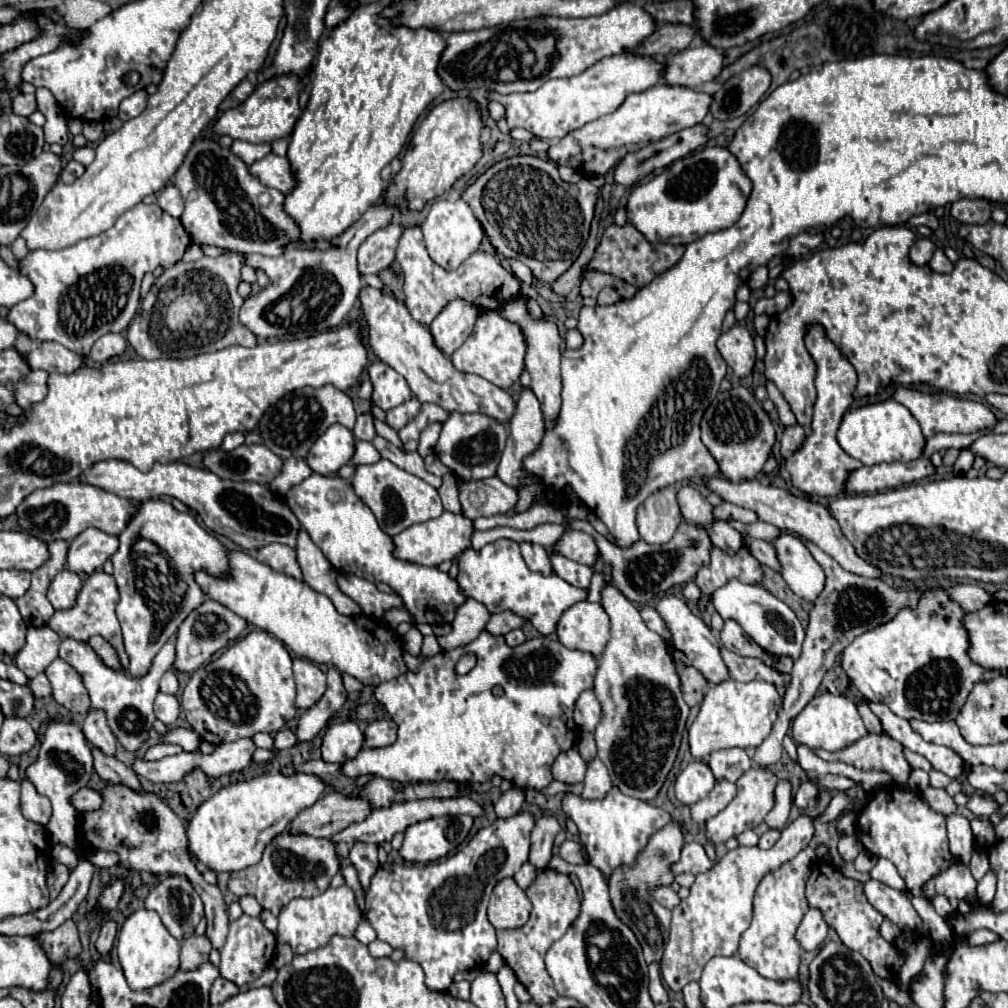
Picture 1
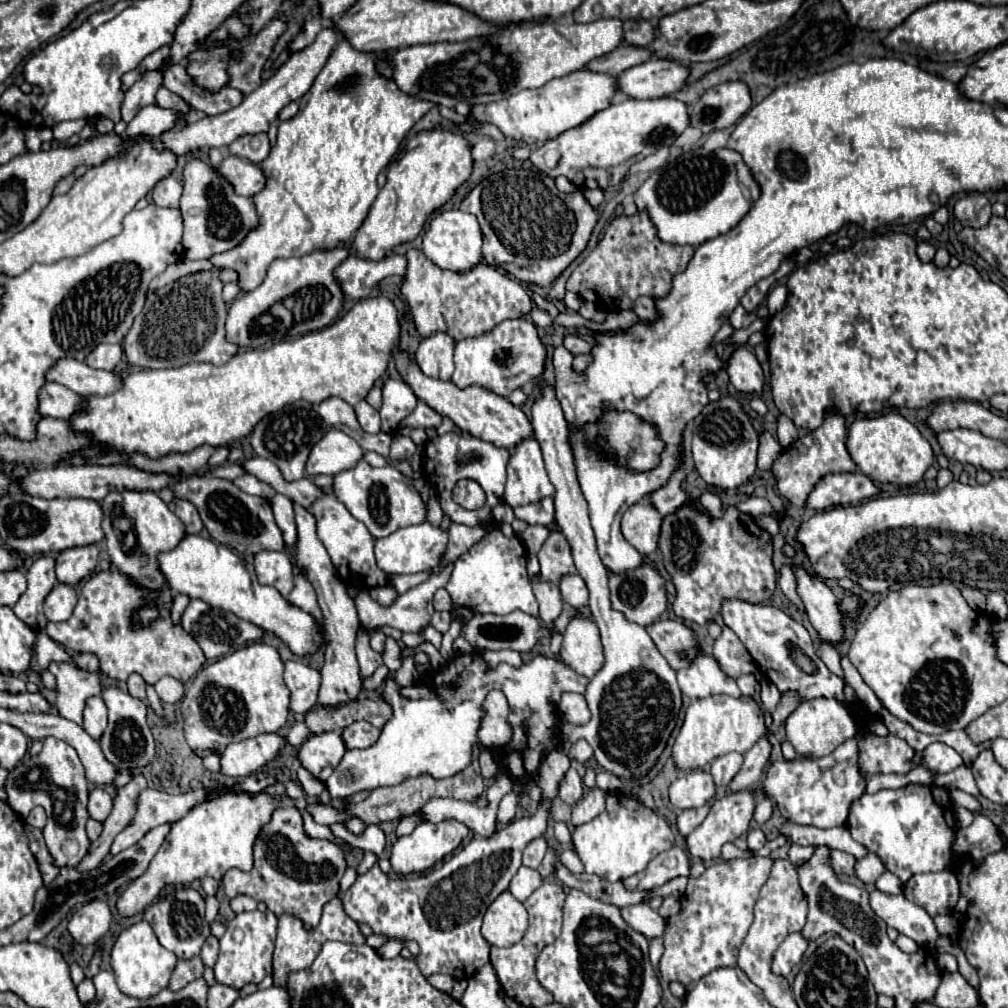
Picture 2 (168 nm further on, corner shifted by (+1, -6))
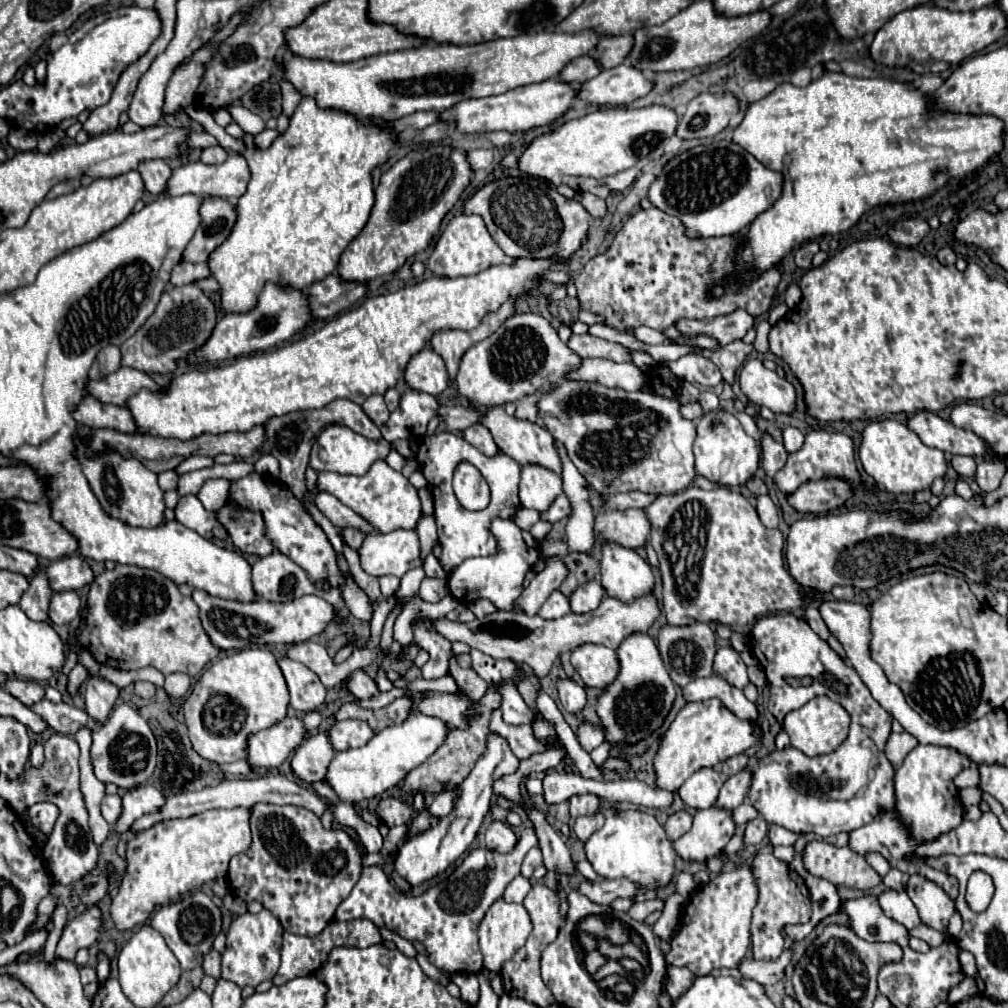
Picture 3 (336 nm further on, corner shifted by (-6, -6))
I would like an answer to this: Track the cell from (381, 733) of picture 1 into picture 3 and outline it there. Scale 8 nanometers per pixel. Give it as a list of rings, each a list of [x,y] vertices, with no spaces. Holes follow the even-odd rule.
[[[344,720],[336,722],[330,728],[330,742],[334,750],[350,750],[364,746],[376,732],[362,720]]]

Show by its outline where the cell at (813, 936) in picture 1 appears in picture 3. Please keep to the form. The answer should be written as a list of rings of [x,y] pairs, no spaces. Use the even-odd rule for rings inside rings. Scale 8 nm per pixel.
[[[786,948],[776,960],[742,960],[738,970],[742,972],[742,976],[752,978],[762,986],[776,984],[784,978],[784,972],[792,962],[792,954],[792,948]]]

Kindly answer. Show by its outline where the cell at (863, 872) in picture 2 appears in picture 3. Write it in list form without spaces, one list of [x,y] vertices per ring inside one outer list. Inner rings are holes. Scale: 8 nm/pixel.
[[[892,868],[886,876],[882,876],[882,882],[884,882],[888,888],[892,888],[892,890],[904,890],[904,886],[906,886],[906,882],[908,882],[908,874]]]

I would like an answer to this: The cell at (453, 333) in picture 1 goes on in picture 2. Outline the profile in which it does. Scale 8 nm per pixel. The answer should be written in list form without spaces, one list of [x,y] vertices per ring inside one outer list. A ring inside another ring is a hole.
[[[435,334],[429,338],[423,338],[415,362],[421,368],[423,374],[439,380],[451,380],[453,374],[453,340],[447,334]]]

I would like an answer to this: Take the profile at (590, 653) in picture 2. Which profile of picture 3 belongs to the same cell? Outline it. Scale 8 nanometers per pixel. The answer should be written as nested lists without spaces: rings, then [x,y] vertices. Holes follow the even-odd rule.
[[[582,644],[572,652],[572,666],[590,688],[602,690],[618,674],[616,652],[602,644]]]

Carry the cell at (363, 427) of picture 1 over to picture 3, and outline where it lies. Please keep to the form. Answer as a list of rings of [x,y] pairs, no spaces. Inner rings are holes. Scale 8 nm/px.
[[[374,394],[374,396],[366,398],[366,402],[362,404],[362,408],[364,408],[364,412],[368,414],[368,418],[376,426],[382,426],[388,420],[388,416],[390,416],[390,412],[388,412],[388,408],[384,404],[384,398],[380,394]]]

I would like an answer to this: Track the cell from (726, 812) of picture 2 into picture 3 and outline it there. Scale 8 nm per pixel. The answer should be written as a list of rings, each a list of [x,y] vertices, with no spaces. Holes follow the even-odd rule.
[[[712,806],[694,814],[694,826],[674,842],[674,850],[682,860],[704,862],[720,854],[736,832],[732,810]]]

